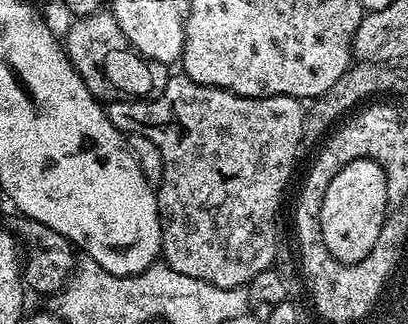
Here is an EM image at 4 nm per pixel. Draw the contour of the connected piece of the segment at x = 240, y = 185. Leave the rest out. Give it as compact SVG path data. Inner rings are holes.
M185 75L170 77L158 96L149 100L112 101L105 106L106 117L123 135L135 133L144 135L160 147L160 155L166 164L166 176L157 186L158 218L162 224L161 260L170 266L172 271L180 271L180 275L188 275L192 279L200 279L209 285L221 289L240 289L249 285L252 278L260 275L260 271L271 268L275 264L274 256L278 253L278 212L282 209L282 192L294 173L294 160L298 157L298 148L304 145L302 132L306 122L306 109L297 97L241 97L229 93L227 89L214 89L210 85L197 85L192 78Z

